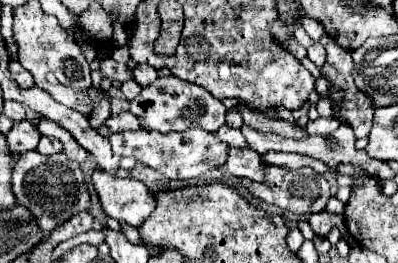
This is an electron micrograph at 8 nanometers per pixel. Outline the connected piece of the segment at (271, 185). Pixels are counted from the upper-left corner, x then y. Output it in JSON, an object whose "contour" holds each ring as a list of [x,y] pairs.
{"contour":[[[267,165],[265,175],[267,175],[265,183],[253,183],[253,181],[245,181],[245,179],[241,179],[241,183],[245,187],[249,187],[253,197],[259,197],[265,203],[277,205],[279,209],[285,209],[285,211],[291,211],[291,213],[297,213],[297,215],[307,217],[307,215],[319,213],[319,211],[323,211],[327,207],[327,201],[331,197],[329,181],[321,173],[313,171],[311,167],[301,167],[297,171],[289,171],[285,167]]]}

